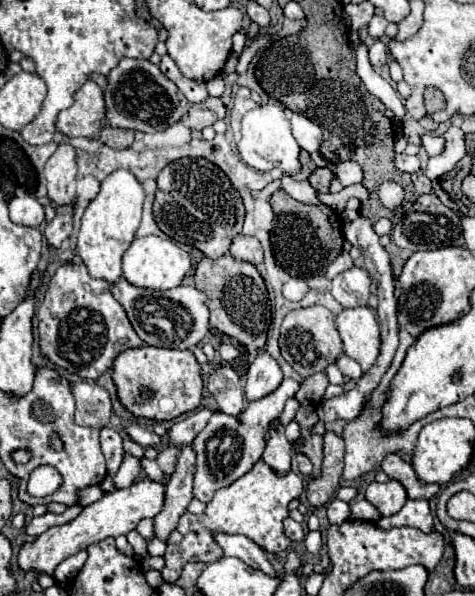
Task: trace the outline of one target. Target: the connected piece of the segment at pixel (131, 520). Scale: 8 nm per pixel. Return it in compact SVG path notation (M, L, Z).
M150 478L134 482L130 488L108 492L98 502L86 506L80 512L80 516L74 518L72 522L48 528L44 534L40 534L36 538L36 542L24 544L18 554L18 564L22 570L36 570L36 572L52 574L54 568L68 556L88 548L90 544L96 544L96 542L108 538L108 536L116 538L116 536L128 534L130 530L134 530L138 526L140 520L154 518L164 508L164 496L166 496L166 484L150 480Z

